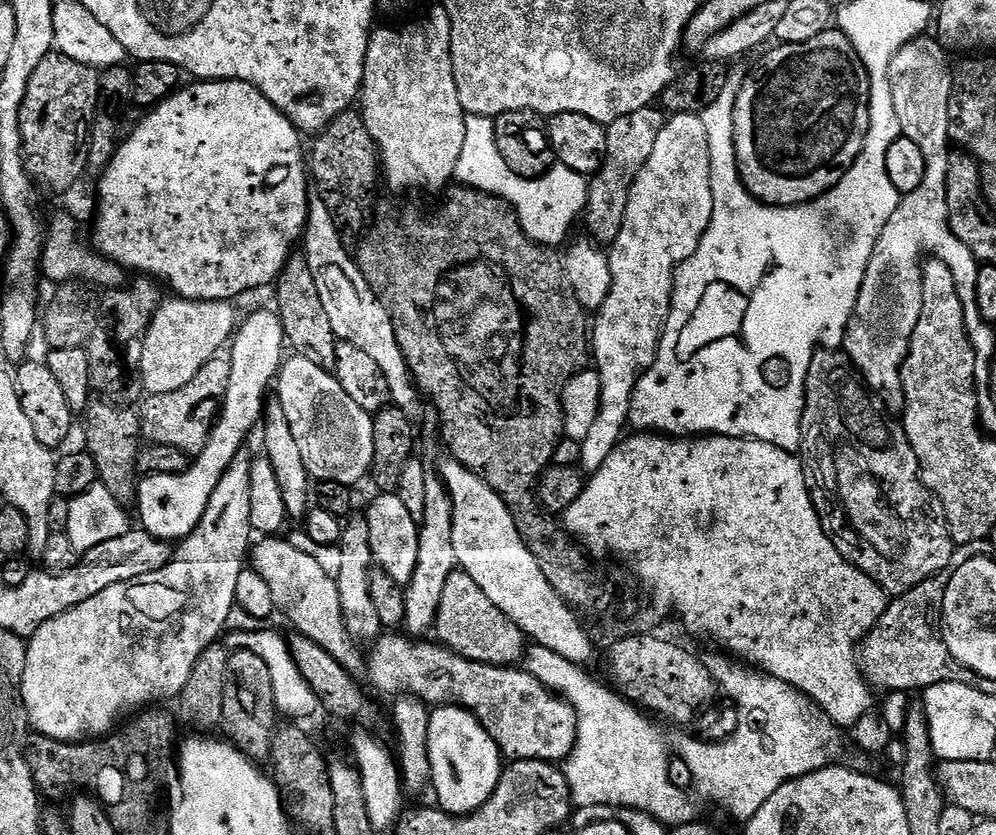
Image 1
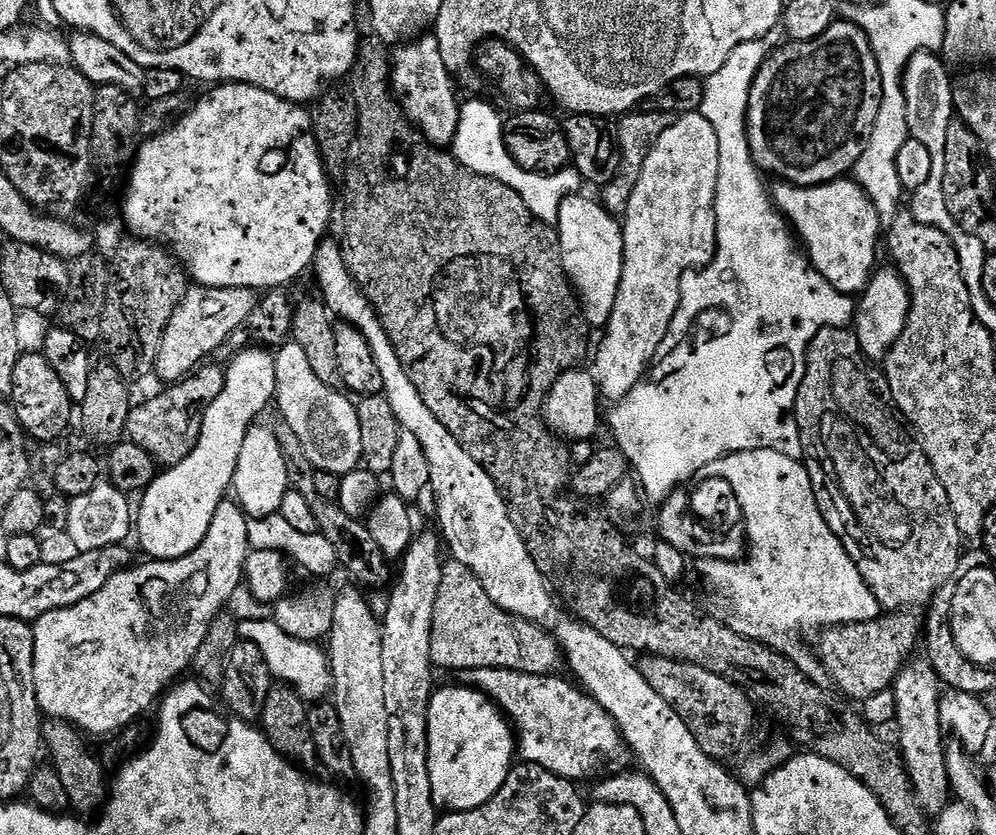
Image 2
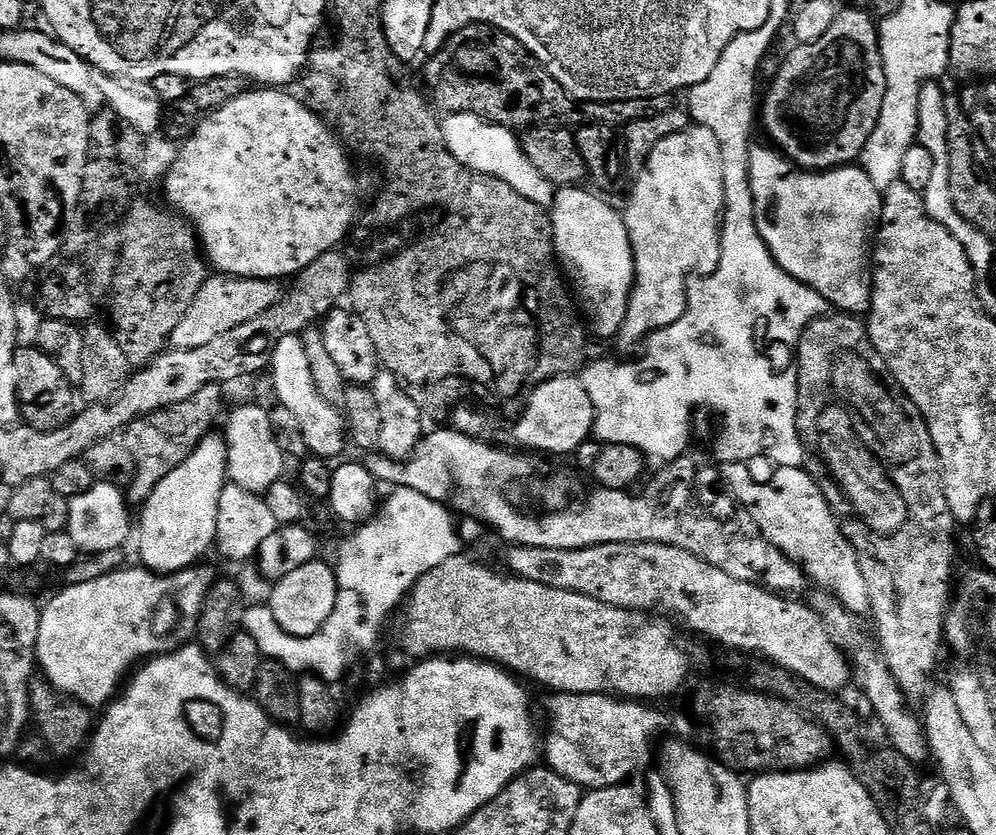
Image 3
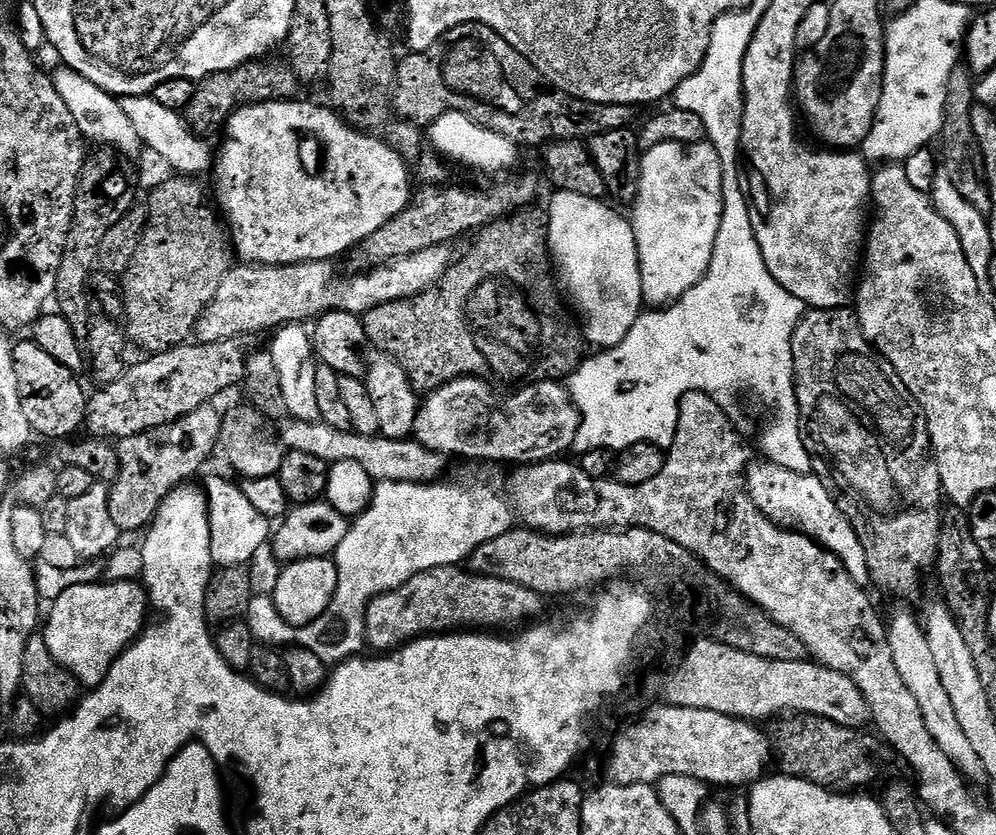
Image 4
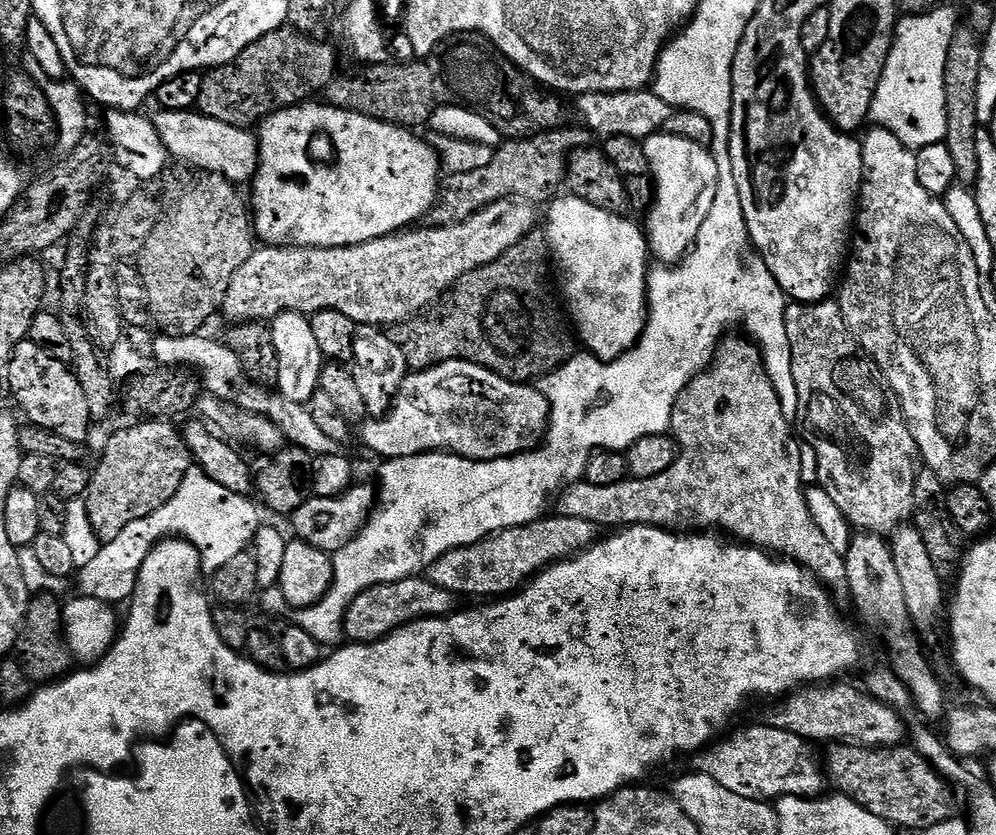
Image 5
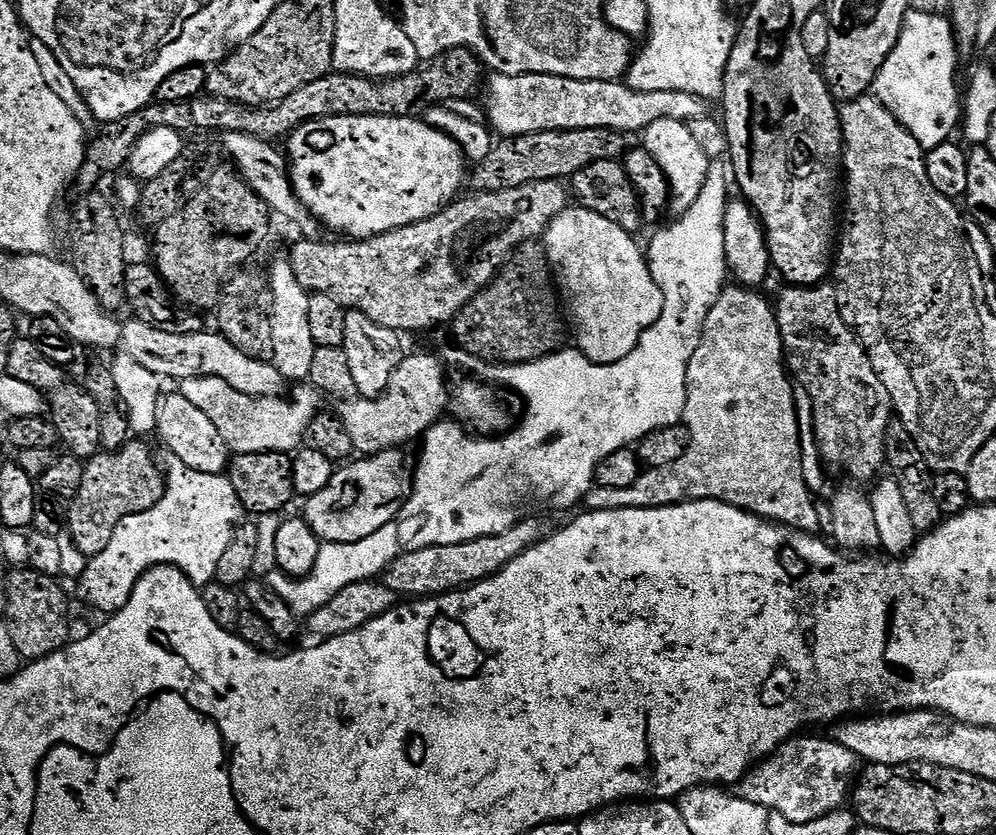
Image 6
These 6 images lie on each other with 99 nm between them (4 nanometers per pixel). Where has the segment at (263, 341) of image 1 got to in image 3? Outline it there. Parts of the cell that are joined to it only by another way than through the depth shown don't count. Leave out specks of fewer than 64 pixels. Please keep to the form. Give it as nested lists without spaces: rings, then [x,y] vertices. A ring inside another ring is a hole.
[[[210,434],[202,441],[197,448],[150,494],[150,498],[142,506],[144,512],[140,516],[140,556],[143,567],[150,572],[157,574],[171,574],[181,572],[187,568],[199,565],[200,560],[208,552],[208,547],[215,545],[216,541],[216,520],[219,518],[219,499],[222,497],[223,488],[228,477],[227,446],[225,437],[218,434]]]

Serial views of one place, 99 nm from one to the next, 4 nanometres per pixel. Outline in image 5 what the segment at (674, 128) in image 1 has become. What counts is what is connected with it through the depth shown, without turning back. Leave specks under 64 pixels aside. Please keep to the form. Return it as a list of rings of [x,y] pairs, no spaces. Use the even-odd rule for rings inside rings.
[[[657,134],[643,141],[644,153],[650,162],[654,195],[652,207],[646,213],[646,239],[651,255],[661,265],[671,266],[684,259],[692,251],[698,230],[714,206],[714,194],[718,190],[718,166],[711,151],[698,142],[667,134]]]

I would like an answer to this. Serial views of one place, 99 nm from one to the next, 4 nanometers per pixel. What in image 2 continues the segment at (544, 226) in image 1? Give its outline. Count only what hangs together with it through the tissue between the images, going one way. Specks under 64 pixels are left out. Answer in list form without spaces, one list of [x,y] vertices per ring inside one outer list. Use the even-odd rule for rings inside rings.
[[[465,99],[460,105],[460,121],[456,138],[450,145],[451,151],[462,167],[510,186],[510,190],[518,193],[522,202],[526,202],[526,206],[530,206],[536,219],[541,220],[544,224],[555,225],[564,199],[567,196],[575,196],[581,191],[580,173],[571,166],[563,168],[561,172],[553,173],[527,172],[519,168],[514,162],[514,158],[510,158],[509,151],[506,150],[504,122],[505,117],[499,116],[486,101],[467,101]]]

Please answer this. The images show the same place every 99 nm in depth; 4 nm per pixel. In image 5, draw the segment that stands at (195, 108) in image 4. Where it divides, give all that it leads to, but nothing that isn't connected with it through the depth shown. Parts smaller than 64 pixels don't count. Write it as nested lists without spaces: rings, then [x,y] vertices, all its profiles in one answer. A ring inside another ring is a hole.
[[[285,26],[258,38],[258,42],[246,46],[246,50],[242,50],[242,54],[238,54],[238,58],[205,71],[202,94],[198,94],[199,113],[212,119],[218,119],[220,122],[229,123],[232,127],[248,130],[259,125],[260,121],[266,119],[272,112],[292,108],[295,104],[311,99],[312,94],[321,93],[337,75],[336,54],[330,45],[312,39],[316,38],[297,32],[291,26]]]

